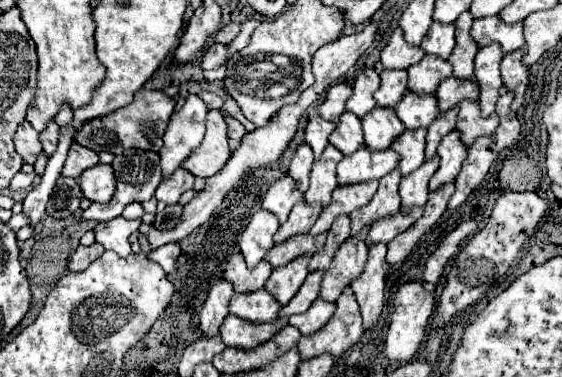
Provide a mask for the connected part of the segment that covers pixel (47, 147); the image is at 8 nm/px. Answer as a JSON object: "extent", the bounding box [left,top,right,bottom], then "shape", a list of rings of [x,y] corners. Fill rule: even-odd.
{"extent":[41,123,59,155],"shape":[[[55,123],[47,125],[47,129],[41,133],[41,143],[43,143],[43,151],[47,155],[51,155],[57,149],[57,139],[59,139],[59,127]]]}

